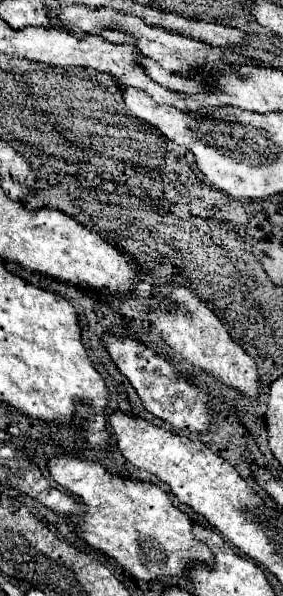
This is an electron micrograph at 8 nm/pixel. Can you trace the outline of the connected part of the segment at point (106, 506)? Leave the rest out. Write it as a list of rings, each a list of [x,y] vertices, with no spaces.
[[[67,454],[51,456],[47,468],[57,484],[87,506],[85,514],[73,522],[77,536],[115,558],[135,578],[157,580],[159,576],[181,576],[189,564],[211,560],[209,548],[193,538],[191,518],[173,506],[167,492],[159,486],[113,476],[97,462]]]

